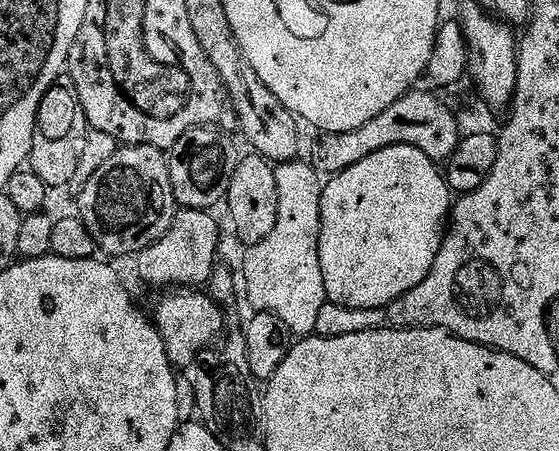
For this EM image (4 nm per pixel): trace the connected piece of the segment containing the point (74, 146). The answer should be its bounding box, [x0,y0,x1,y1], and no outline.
[30,83,90,187]

